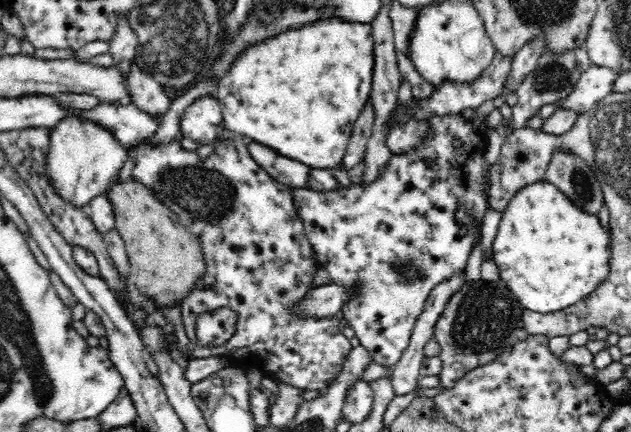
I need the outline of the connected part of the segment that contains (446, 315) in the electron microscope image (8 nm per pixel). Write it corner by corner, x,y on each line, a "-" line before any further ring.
502,280
466,281
452,294
436,321
434,337
441,347
439,385
445,389
454,387
468,372
494,361
508,346
524,341
530,334
524,327
522,311
521,303

